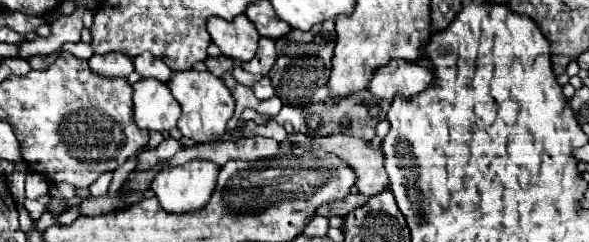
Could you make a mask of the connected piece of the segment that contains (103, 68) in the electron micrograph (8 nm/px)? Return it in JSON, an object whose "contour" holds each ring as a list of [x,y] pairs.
{"contour":[[[110,52],[110,54],[94,54],[90,60],[90,70],[98,76],[104,76],[104,78],[124,78],[124,76],[130,76],[134,72],[134,66],[132,66],[132,58],[128,58],[126,54],[122,52]]]}

